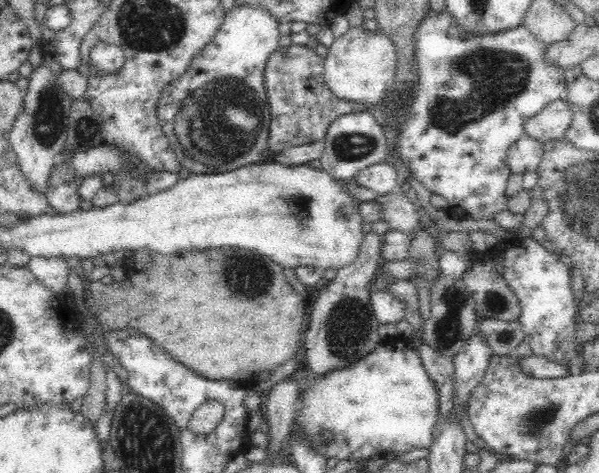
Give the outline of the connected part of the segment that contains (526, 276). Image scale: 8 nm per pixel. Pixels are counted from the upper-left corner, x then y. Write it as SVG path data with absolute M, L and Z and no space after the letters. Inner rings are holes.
M532 236L524 239L525 244L519 242L504 241L493 246L486 252L479 253L481 261L490 260L495 271L503 277L509 285L513 294L522 307L521 325L524 332L524 342L529 345L532 354L545 357L554 363L568 365L568 362L578 355L576 350L576 327L575 315L576 305L571 290L571 270L561 262L560 255L556 252L549 252L543 244L539 244Z

